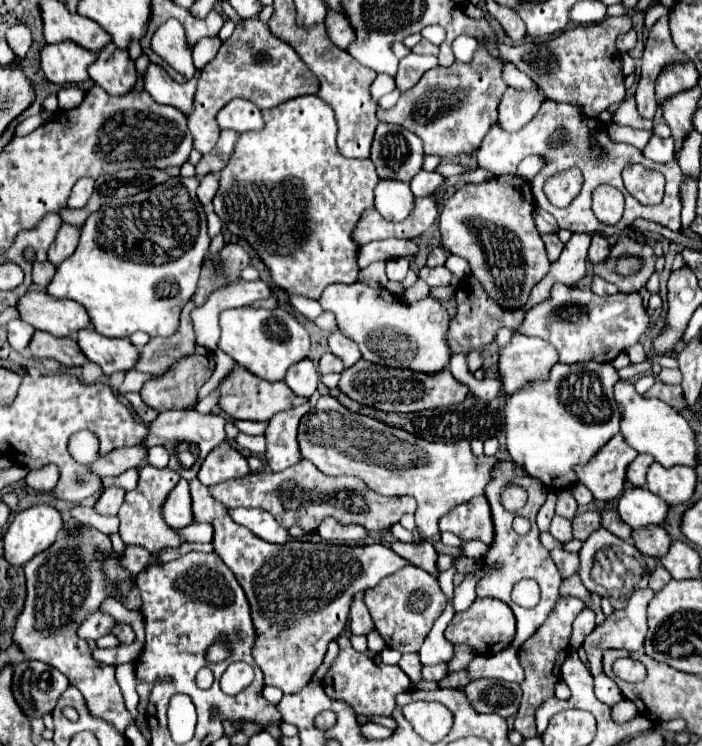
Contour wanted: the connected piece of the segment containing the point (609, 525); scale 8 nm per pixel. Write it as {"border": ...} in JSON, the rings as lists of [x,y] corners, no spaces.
{"border":[[[604,511],[602,513],[602,527],[606,527],[608,531],[612,531],[614,535],[618,535],[624,541],[630,541],[630,533],[632,529],[626,527],[626,523],[622,523],[622,519],[618,519],[618,511]]]}

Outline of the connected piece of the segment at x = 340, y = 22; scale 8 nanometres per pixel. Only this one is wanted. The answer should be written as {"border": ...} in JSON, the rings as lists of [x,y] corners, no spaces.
{"border":[[[327,6],[327,14],[324,20],[328,35],[332,42],[343,50],[348,49],[348,45],[354,41],[354,31],[350,27],[349,21],[343,16]]]}

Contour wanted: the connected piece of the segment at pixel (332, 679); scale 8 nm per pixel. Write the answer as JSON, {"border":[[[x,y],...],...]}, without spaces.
{"border":[[[346,635],[338,639],[338,645],[340,645],[340,655],[336,657],[332,669],[326,673],[322,681],[324,691],[334,699],[350,703],[358,715],[370,715],[370,713],[392,715],[396,707],[396,695],[410,689],[410,679],[406,677],[406,673],[398,665],[396,667],[384,665],[380,655],[372,651],[364,651],[364,653],[354,651]]]}

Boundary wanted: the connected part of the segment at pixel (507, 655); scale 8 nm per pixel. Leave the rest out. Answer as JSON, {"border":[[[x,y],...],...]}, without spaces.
{"border":[[[508,647],[496,655],[476,655],[468,665],[466,665],[470,681],[484,679],[484,677],[498,677],[509,682],[522,682],[524,680],[524,670],[518,661],[518,651],[514,647]]]}

